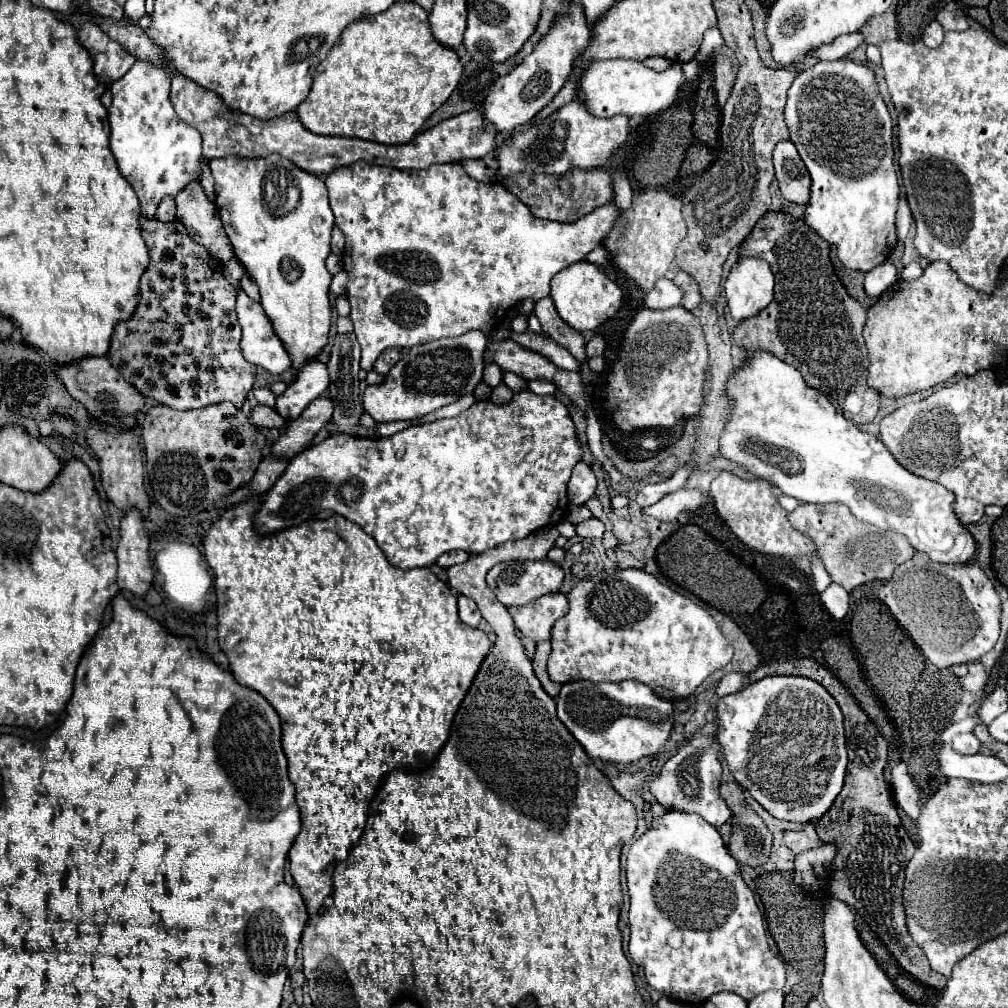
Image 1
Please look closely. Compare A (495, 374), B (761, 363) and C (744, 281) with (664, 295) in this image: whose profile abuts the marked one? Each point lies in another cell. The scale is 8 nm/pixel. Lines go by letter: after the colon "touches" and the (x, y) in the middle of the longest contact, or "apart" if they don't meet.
A: apart
B: apart
C: apart

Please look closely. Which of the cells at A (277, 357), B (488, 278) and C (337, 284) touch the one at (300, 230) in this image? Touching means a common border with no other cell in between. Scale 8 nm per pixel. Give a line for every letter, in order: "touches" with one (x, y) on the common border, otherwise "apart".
A: touches (277, 334)
B: touches (329, 202)
C: touches (329, 287)

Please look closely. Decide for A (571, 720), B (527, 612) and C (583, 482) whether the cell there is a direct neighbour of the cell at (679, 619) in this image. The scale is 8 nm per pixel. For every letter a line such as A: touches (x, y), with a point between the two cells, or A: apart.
A: touches (620, 681)
B: touches (561, 616)
C: apart

